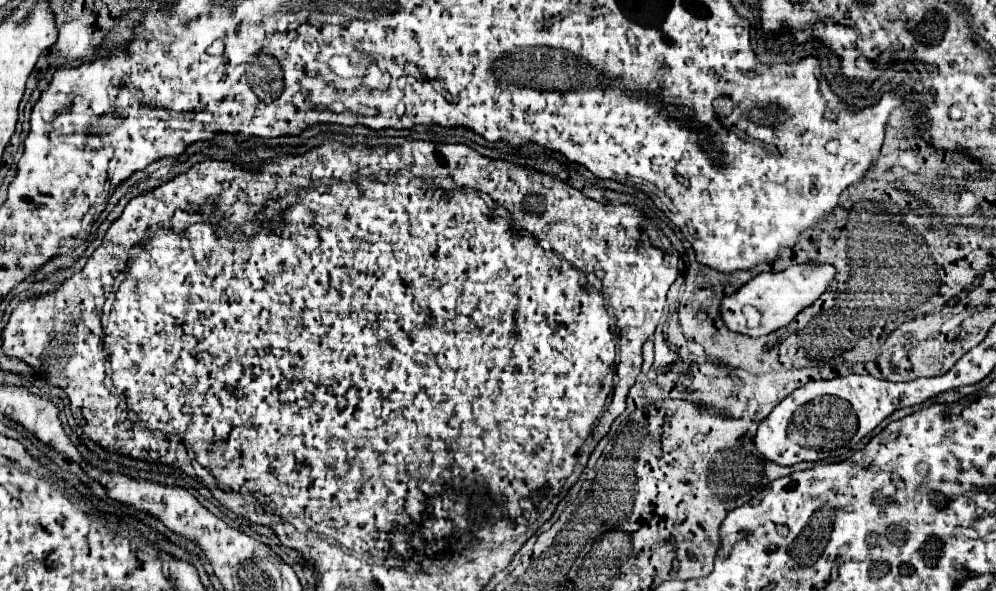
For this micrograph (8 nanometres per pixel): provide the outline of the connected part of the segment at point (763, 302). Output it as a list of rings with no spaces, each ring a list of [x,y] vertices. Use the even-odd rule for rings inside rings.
[[[804,263],[804,265],[792,265],[780,273],[762,273],[722,301],[724,323],[730,331],[744,333],[750,337],[768,335],[788,325],[802,309],[812,305],[828,289],[836,273],[838,273],[836,267],[828,263],[826,265]]]

